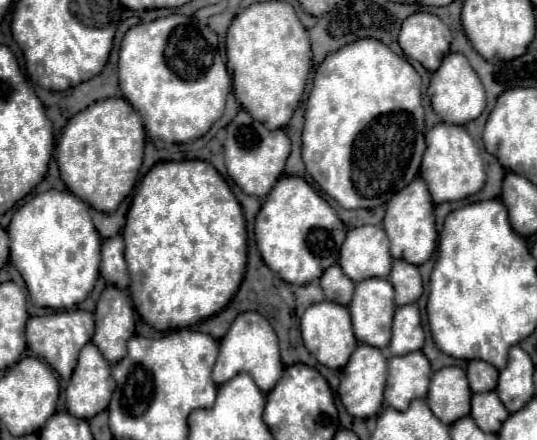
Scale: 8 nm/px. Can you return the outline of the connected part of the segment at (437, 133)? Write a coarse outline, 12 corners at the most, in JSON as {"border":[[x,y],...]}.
{"border":[[462,125],[426,133],[420,175],[432,201],[484,187],[480,149]]}

